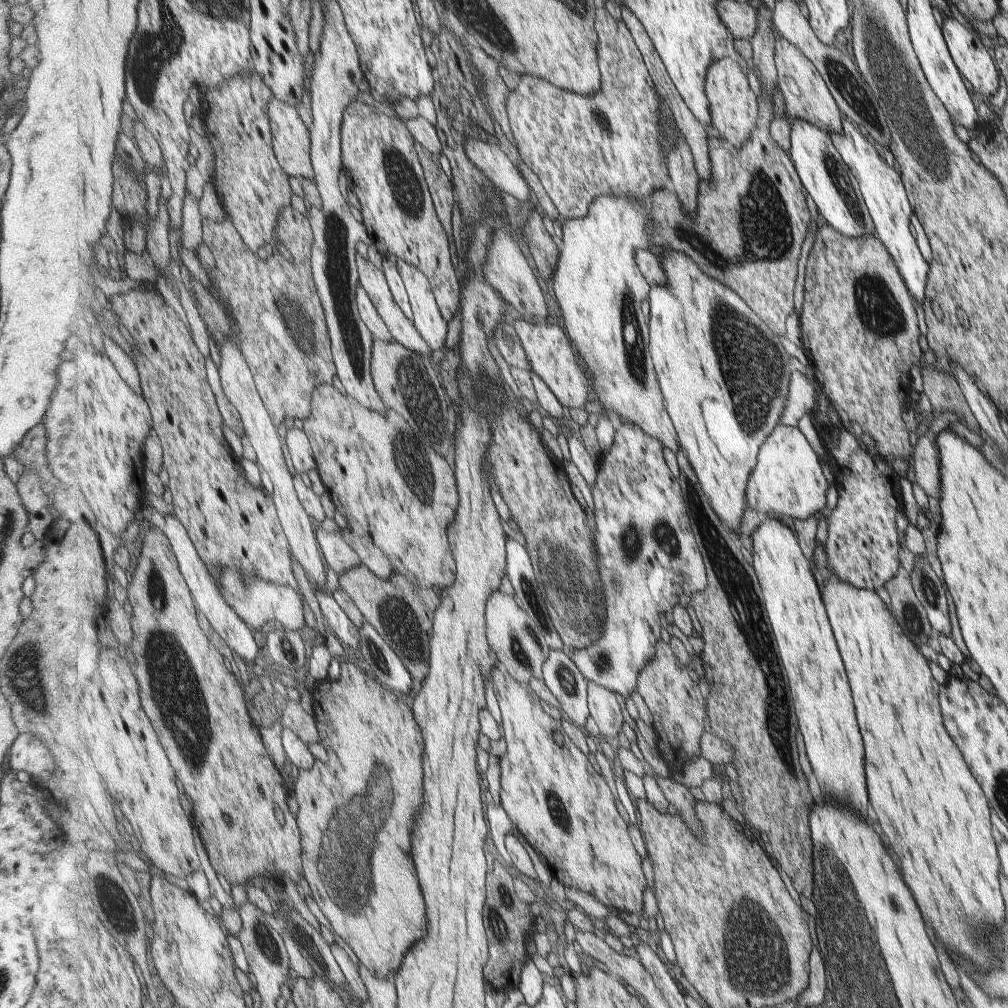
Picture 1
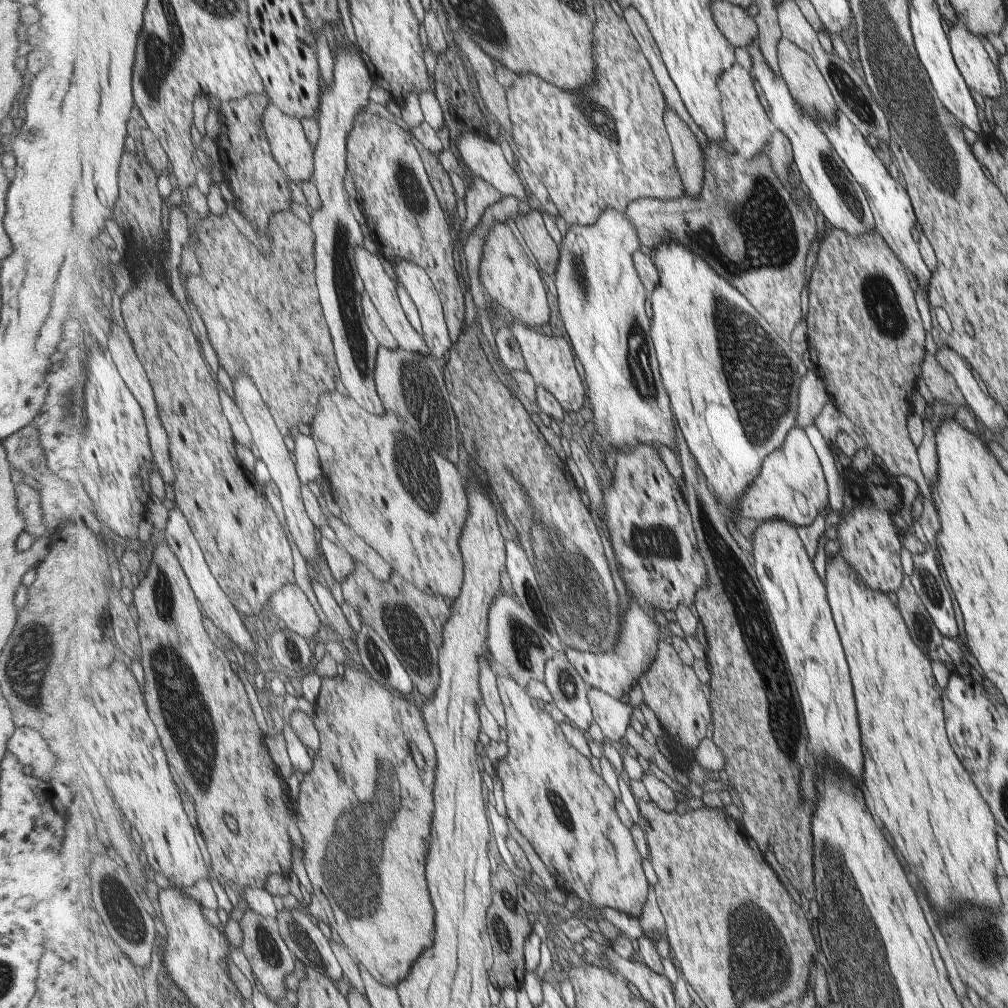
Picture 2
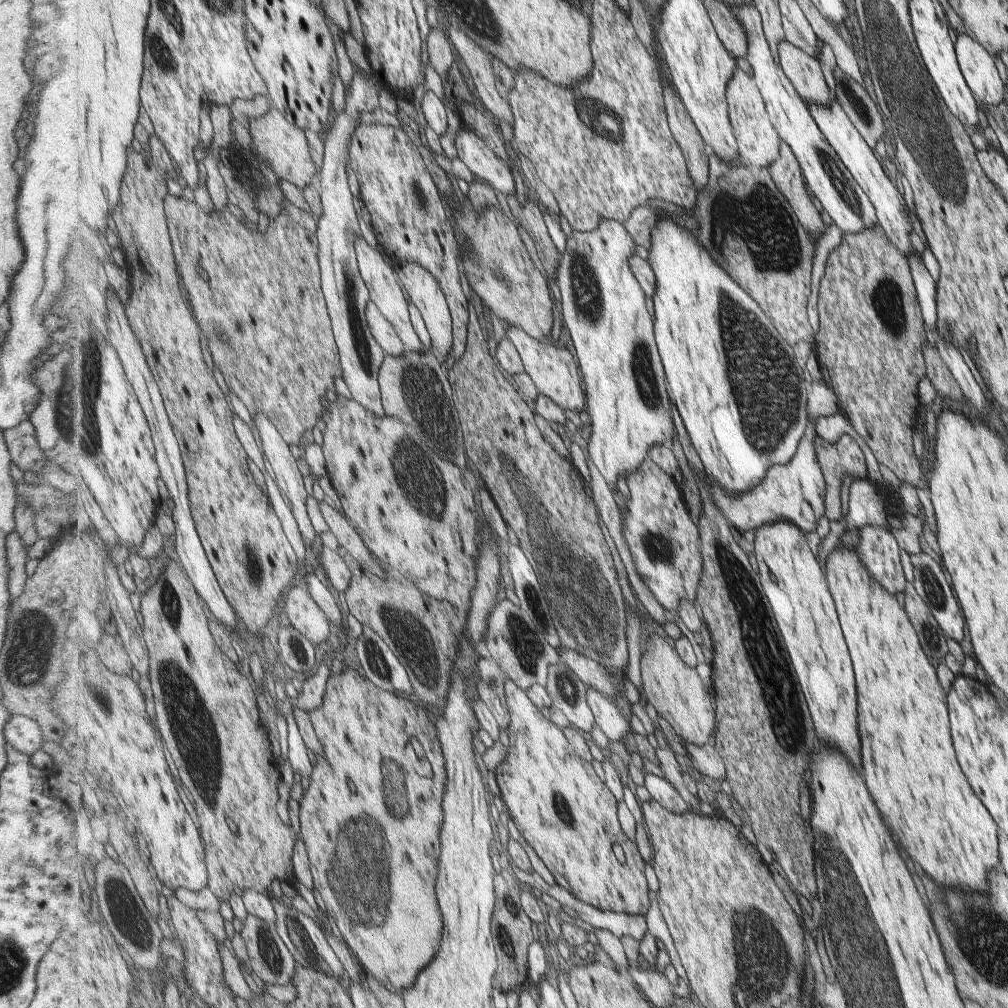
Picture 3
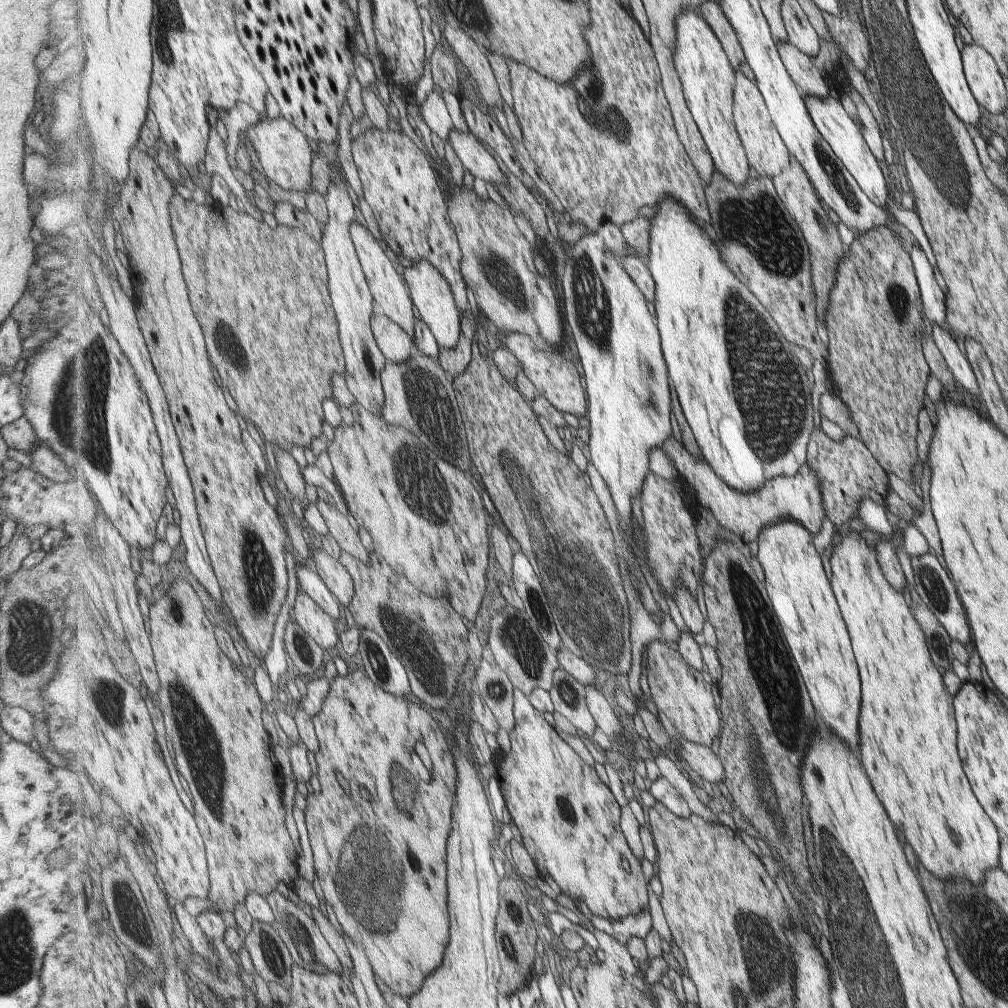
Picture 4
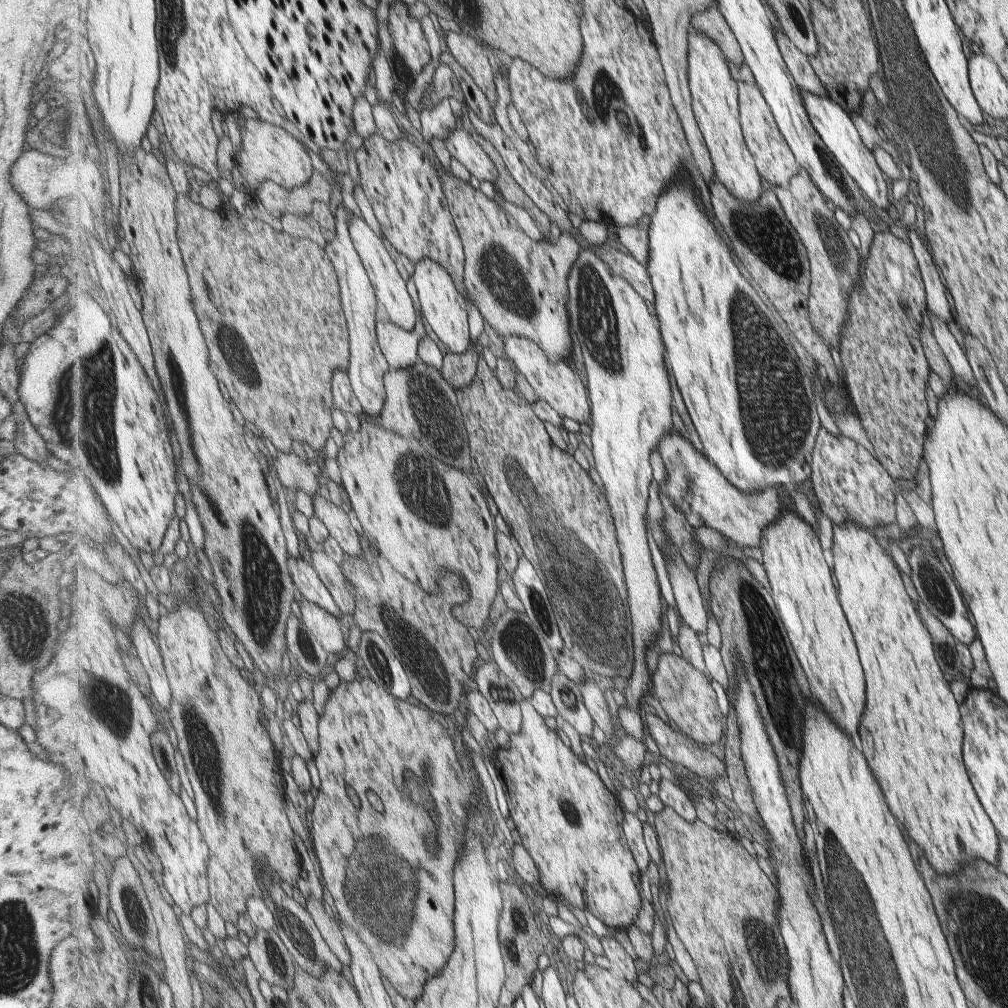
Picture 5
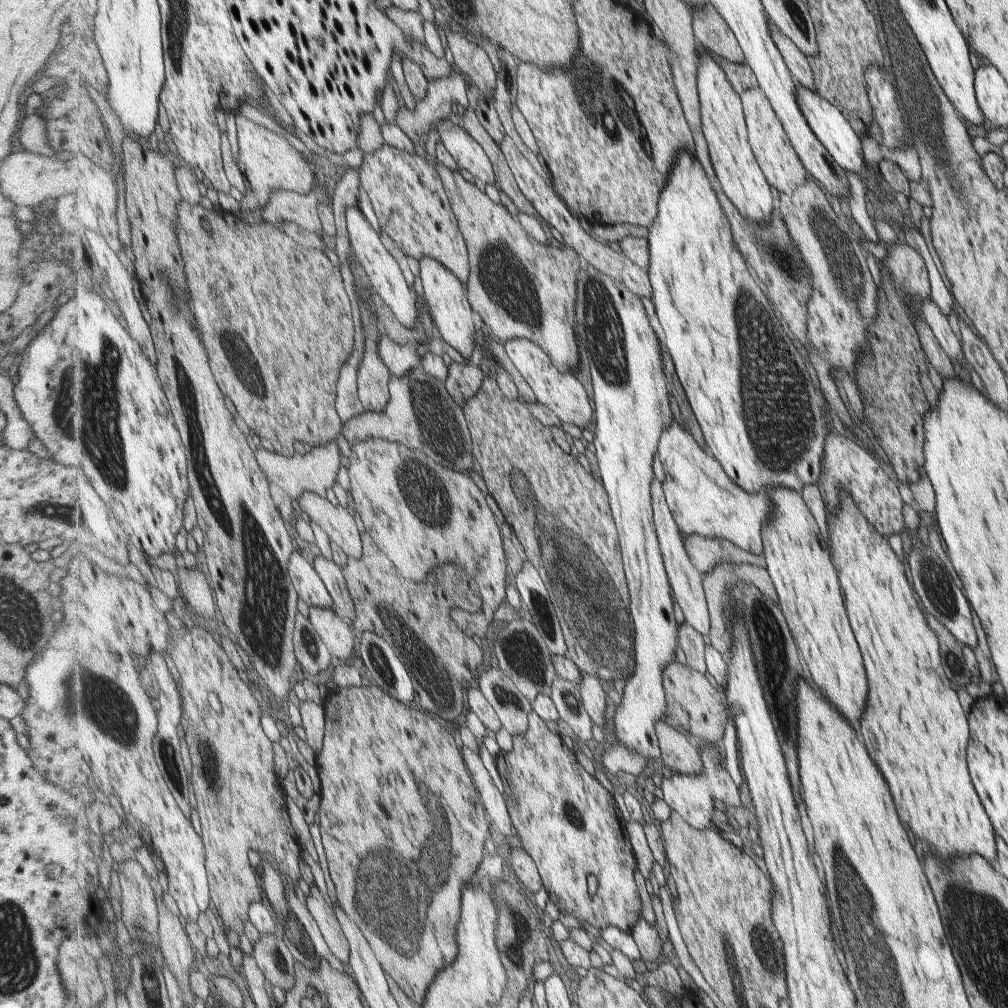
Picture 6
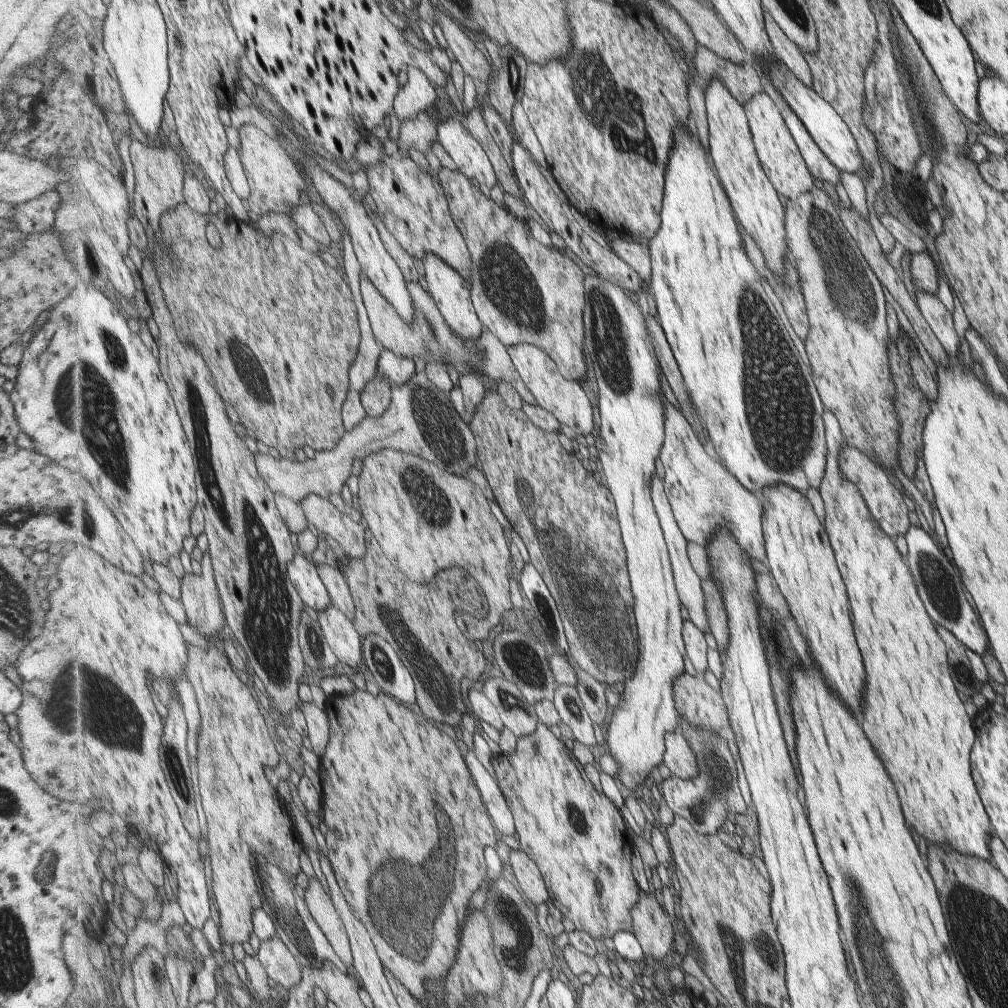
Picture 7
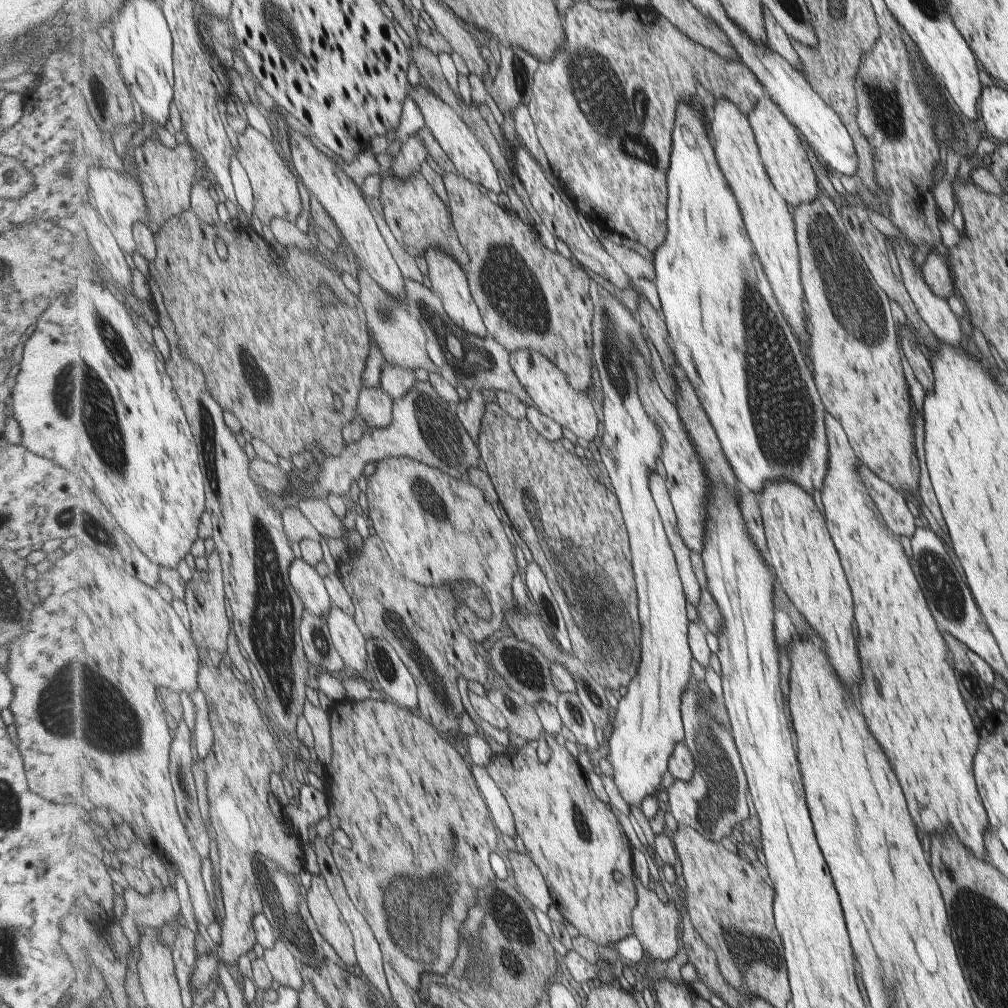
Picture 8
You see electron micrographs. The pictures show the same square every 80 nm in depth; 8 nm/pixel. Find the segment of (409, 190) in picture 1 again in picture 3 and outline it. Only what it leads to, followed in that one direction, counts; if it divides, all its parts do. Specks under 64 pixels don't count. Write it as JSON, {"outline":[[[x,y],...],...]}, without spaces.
{"outline":[[[373,123],[356,127],[349,150],[349,163],[361,185],[361,200],[371,210],[378,246],[404,262],[421,262],[438,278],[454,320],[454,347],[450,355],[455,362],[459,361],[466,355],[470,323],[469,300],[463,292],[457,264],[461,252],[439,190],[425,160],[421,159],[419,148],[401,127]]]}

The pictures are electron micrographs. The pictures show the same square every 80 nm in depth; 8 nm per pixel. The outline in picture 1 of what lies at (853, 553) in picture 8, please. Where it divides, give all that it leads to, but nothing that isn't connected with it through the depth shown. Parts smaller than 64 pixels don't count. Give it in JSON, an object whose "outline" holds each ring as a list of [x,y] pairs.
{"outline":[[[827,571],[827,580],[824,581],[823,590],[821,590],[821,600],[823,601],[826,615],[833,630],[833,636],[841,654],[841,660],[845,664],[849,688],[851,688],[851,698],[855,706],[855,716],[859,724],[859,732],[863,738],[863,748],[865,748],[865,782],[867,782],[867,796],[869,804],[873,806],[877,824],[881,832],[887,838],[889,850],[897,856],[897,864],[901,864],[901,872],[905,872],[905,880],[909,880],[909,888],[913,888],[913,896],[921,900],[921,908],[925,908],[925,920],[933,924],[935,936],[945,944],[947,950],[957,950],[965,958],[969,958],[977,968],[989,968],[991,966],[991,952],[987,948],[987,942],[983,944],[985,936],[994,935],[996,926],[1004,923],[1005,911],[1007,910],[1004,901],[1004,893],[1001,892],[1001,863],[999,855],[999,843],[997,835],[997,824],[993,824],[993,810],[989,808],[989,802],[973,780],[973,776],[967,770],[965,760],[961,758],[959,750],[947,736],[943,722],[941,722],[941,706],[939,706],[939,690],[942,684],[937,683],[937,676],[933,676],[933,660],[921,652],[921,648],[915,646],[901,630],[895,617],[890,613],[887,606],[879,599],[875,591],[860,590],[856,586],[842,581],[833,571]]]}

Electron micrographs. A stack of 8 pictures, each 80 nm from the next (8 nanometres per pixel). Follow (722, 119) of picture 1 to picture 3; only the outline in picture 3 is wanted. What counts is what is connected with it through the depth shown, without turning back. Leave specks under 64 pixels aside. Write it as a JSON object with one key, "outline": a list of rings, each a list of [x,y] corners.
{"outline":[[[736,67],[734,77],[728,84],[728,101],[732,125],[737,137],[738,162],[743,167],[765,167],[778,157],[780,138],[769,122],[763,99],[752,81],[751,75]]]}

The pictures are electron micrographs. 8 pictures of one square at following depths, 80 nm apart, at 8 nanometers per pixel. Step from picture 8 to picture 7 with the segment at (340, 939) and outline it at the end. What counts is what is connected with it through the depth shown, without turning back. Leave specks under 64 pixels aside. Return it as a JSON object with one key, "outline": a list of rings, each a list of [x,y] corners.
{"outline":[[[313,878],[307,890],[307,901],[311,914],[316,918],[317,924],[333,945],[341,960],[349,966],[354,966],[354,954],[348,930],[333,902],[330,892],[323,888],[323,884]]]}

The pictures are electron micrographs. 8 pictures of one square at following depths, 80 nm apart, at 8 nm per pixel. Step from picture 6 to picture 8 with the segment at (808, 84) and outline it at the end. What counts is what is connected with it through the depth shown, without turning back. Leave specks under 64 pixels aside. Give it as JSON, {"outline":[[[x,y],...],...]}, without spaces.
{"outline":[[[762,6],[762,17],[766,34],[765,45],[800,72],[800,60],[791,46],[791,38],[783,32],[766,6]]]}

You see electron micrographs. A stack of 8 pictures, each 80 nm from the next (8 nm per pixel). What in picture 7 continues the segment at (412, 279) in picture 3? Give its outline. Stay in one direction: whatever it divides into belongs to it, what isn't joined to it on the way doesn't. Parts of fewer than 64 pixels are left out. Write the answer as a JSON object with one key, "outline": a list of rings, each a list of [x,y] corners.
{"outline":[[[429,253],[421,259],[424,268],[424,278],[430,292],[437,301],[441,317],[455,334],[465,339],[478,339],[483,334],[484,324],[477,314],[473,299],[473,284],[463,278],[451,265],[448,265],[439,255]]]}

